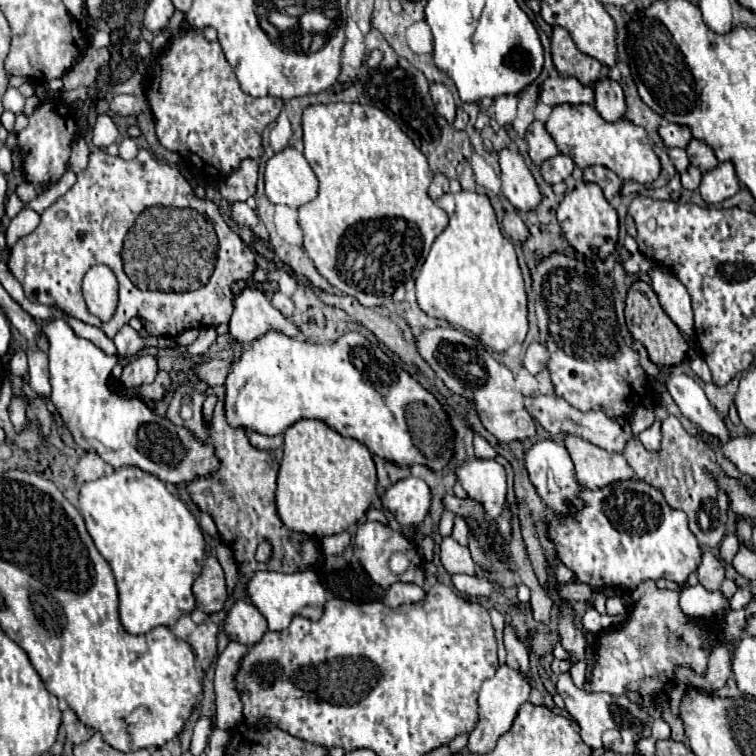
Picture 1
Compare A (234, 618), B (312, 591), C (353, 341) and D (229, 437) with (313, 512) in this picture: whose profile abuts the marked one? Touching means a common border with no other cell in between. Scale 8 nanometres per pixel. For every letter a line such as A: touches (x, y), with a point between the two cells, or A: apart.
A: apart
B: apart
C: touches (333, 429)
D: touches (292, 529)

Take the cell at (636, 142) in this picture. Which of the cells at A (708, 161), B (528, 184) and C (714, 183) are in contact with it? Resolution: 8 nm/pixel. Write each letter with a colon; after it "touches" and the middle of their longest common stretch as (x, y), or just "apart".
A: apart
B: apart
C: apart

